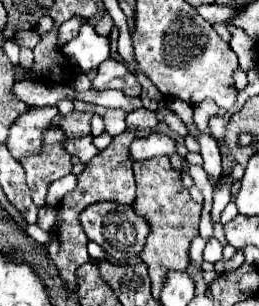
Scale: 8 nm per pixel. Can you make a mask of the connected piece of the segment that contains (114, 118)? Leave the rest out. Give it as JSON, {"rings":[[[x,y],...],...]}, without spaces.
{"rings":[[[107,110],[105,116],[103,116],[105,132],[111,134],[111,136],[121,134],[125,130],[125,118],[127,118],[125,110]]]}

